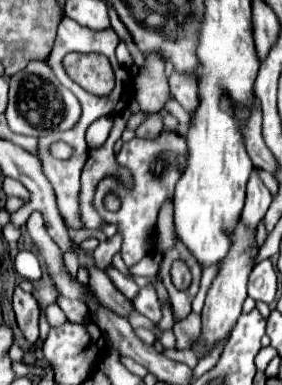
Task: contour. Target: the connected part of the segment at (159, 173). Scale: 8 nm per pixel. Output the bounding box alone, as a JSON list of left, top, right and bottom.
[95,131,187,267]

